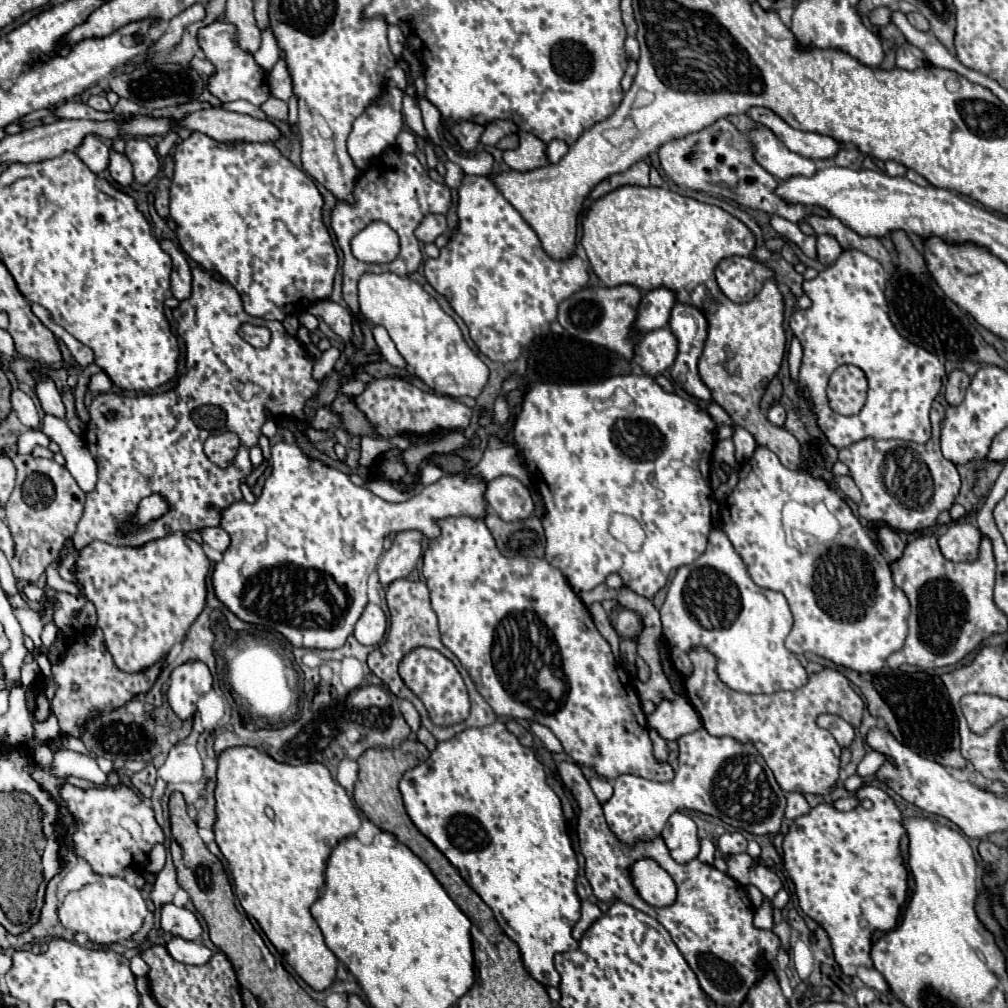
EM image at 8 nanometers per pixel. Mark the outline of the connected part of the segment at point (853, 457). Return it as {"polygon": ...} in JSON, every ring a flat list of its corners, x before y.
{"polygon":[[934,401,930,409,932,437,924,445,914,445,906,441,876,441,862,439,838,451,838,459,850,469,850,477,862,493,862,503,858,513,866,521,886,523,896,531,922,531,936,525,942,511,950,509,958,491,960,475,956,465,944,459,940,451,940,423,944,419,944,407]]}

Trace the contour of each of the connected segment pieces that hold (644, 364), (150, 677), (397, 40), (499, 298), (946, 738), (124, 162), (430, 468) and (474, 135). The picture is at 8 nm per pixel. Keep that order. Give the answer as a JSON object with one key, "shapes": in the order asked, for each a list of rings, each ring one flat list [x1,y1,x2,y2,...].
{"shapes":[[[656,329,644,333,638,339,634,347,632,365,636,365,646,375,660,375,672,367,676,353,678,349,674,343,674,335,670,335,670,329]],[[100,629,90,631,90,635,78,633,74,642,66,646,66,653,64,653,62,661,52,667,52,675,58,683,56,697,52,701,48,701,42,693,44,691,42,685,39,691,41,693,38,693,35,698,35,709,32,717,36,721,46,721,48,715,51,715,53,711,53,714,58,717,62,734,72,735,72,737,79,739,82,725,94,715,94,711,102,711,108,705,122,707,134,695,150,691,150,687,154,685,154,681,160,675,160,669,162,669,162,661,156,663,154,667,146,669,144,673,132,673,132,675,124,673,112,663,112,657,106,649,103,632]],[[397,25,388,26,388,42,392,54,399,58,405,46,405,37]],[[464,177,458,195,458,229,448,245,440,249,438,259,426,259,424,275,468,325,470,337,480,353,494,361,516,361,520,351,534,337,550,331,548,327,556,319,558,303,588,283,588,267,576,253,562,261,552,259,542,249,536,231,506,201,492,177]],[[834,667,842,675,854,683,862,697,866,699,866,707,872,717,884,719,890,733,914,753,924,759,936,761,944,767,964,769,966,759,960,755,960,737,958,737,958,719,954,715,948,691,940,677,928,675,924,671,904,673,904,671,888,671,888,673,856,673,852,669]],[[110,151,110,165,108,165,108,171,110,171,112,179,114,179,118,185,122,185,122,187,132,185,132,181,134,181,132,165,130,165,130,161,128,161,124,155,120,155,120,153]],[[426,463,426,465,422,465,422,467,420,467,418,483,420,483,420,485,430,485,430,483,436,483,442,475,444,475,444,471,442,471,442,469,438,469,436,465]],[[458,123,452,127,452,135,458,139,458,143,462,145,464,151,474,151,478,141,480,141,480,135,482,135,482,127,476,125,476,123]]]}

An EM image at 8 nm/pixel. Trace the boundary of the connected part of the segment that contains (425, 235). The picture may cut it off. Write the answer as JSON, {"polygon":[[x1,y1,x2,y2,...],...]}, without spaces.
{"polygon":[[428,215,420,227,416,229,416,237,422,243,434,243,436,237,440,237,446,231,446,223,442,215]]}

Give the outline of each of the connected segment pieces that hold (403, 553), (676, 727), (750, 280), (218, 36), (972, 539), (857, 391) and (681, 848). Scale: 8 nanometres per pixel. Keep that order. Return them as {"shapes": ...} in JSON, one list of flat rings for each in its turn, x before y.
{"shapes":[[[402,531,394,537,392,547,382,553,378,561,378,575,382,587,388,587,396,579,404,579,412,573,418,559,422,557,422,533]],[[678,695,674,701,662,699,658,709,648,715,648,725,656,729,666,741,672,741,702,727,702,721,690,701]],[[728,257,716,267,716,279,722,293,734,303,746,303,762,289,764,281,774,277,774,273,756,259]],[[216,21,208,27,202,27,200,33,198,33,198,43,200,43,202,51,206,53,206,57,216,67,216,75,210,77,208,89,222,103,236,101,236,99,246,99,254,105,262,105,270,97,270,89,268,89,268,83,266,83,266,73,256,65,256,61,250,53,242,51,236,45,234,35,236,35,236,29,226,21]],[[954,523,938,537,942,555,950,561,974,561,980,541,982,533,970,523]],[[842,365,830,375,828,383,830,407,840,415,856,415,866,403,868,383,864,373,854,365]],[[672,813,664,831,662,839,676,863,692,861,700,851,696,823,684,813]]]}

